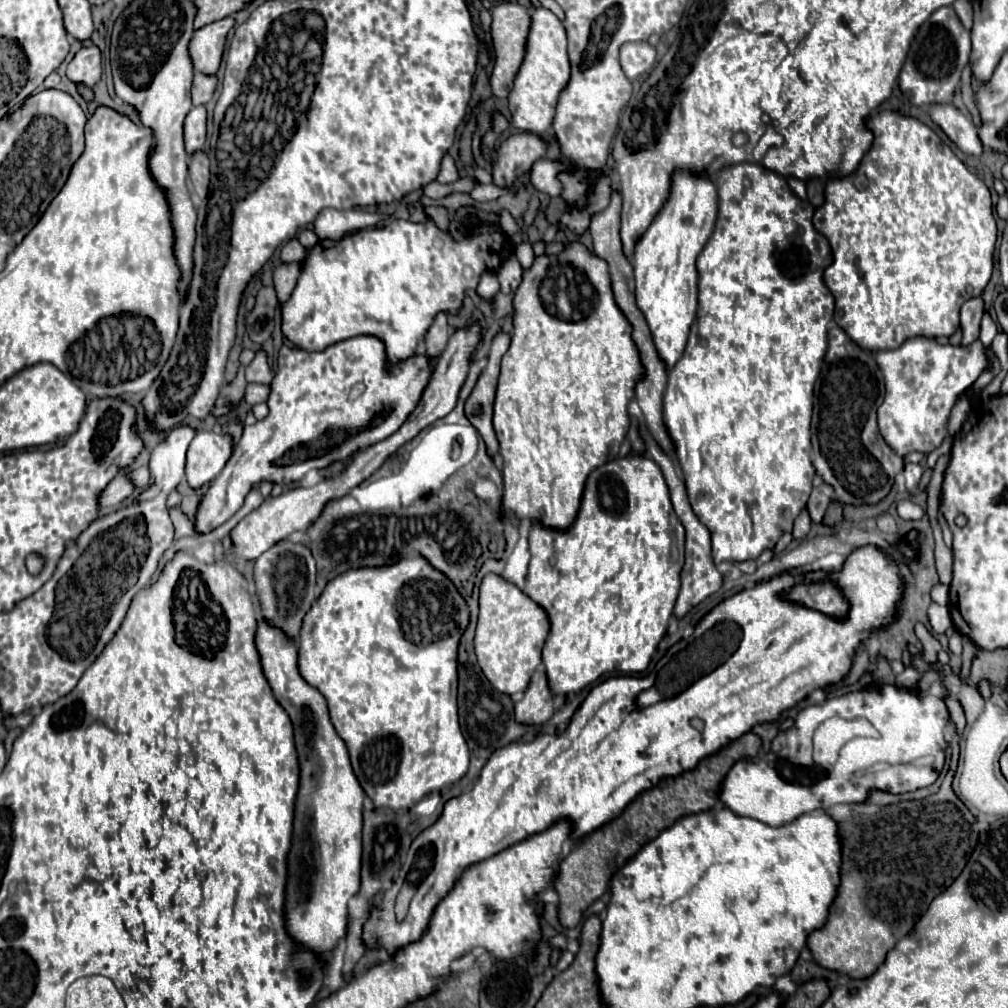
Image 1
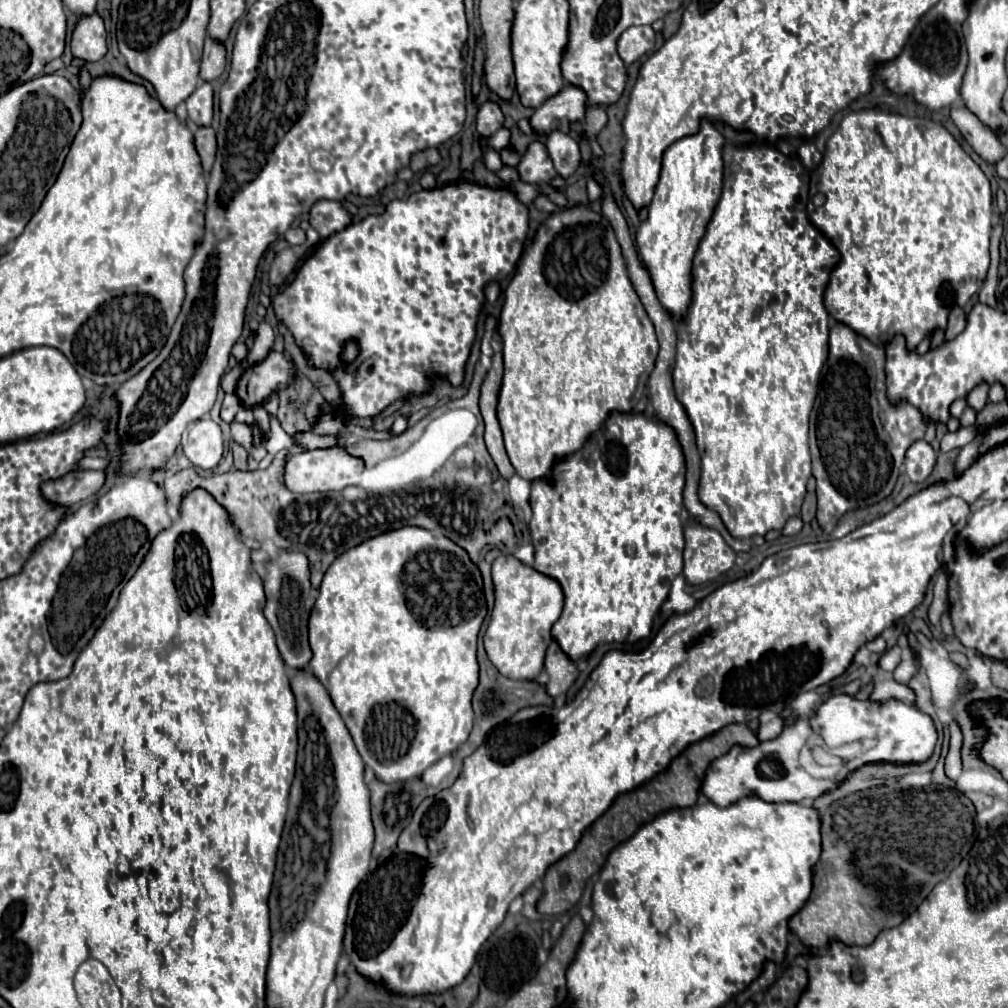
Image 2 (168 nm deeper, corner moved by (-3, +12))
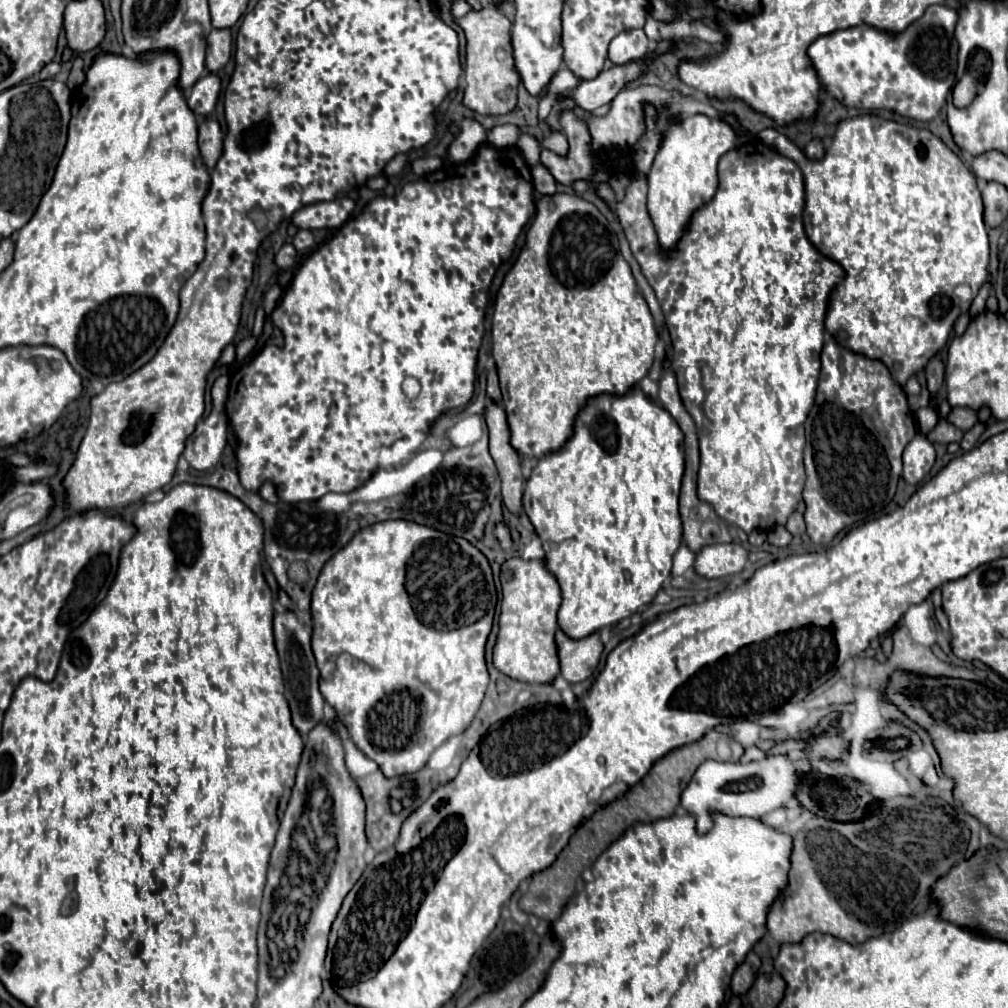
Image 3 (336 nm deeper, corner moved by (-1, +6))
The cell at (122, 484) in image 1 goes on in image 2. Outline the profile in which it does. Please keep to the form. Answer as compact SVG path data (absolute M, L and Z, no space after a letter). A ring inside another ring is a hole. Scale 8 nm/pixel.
M74 471L64 475L64 479L44 483L42 495L58 505L74 505L82 499L94 497L104 483L104 471Z

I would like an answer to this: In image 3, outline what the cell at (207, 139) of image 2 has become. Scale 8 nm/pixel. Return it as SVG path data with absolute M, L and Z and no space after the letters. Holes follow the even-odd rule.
M208 117L208 119L202 119L198 131L200 131L198 145L200 145L202 159L212 169L216 165L218 157L222 155L222 139L224 139L222 129L220 129L218 121L214 121L212 117Z

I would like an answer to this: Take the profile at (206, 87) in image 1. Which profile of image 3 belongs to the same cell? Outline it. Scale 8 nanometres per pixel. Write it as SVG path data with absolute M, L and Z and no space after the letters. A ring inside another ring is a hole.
M212 29L208 35L206 49L206 69L210 73L220 71L232 53L232 31L230 29Z

